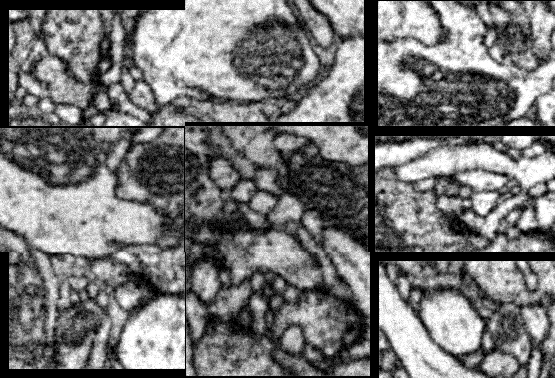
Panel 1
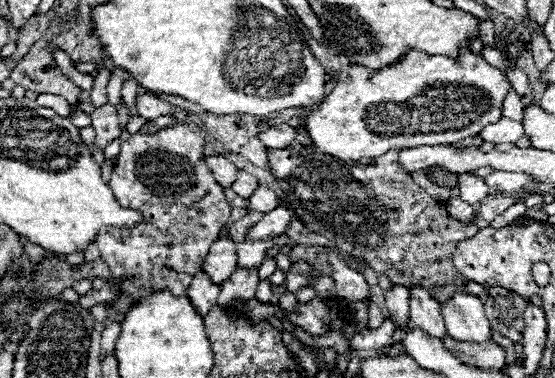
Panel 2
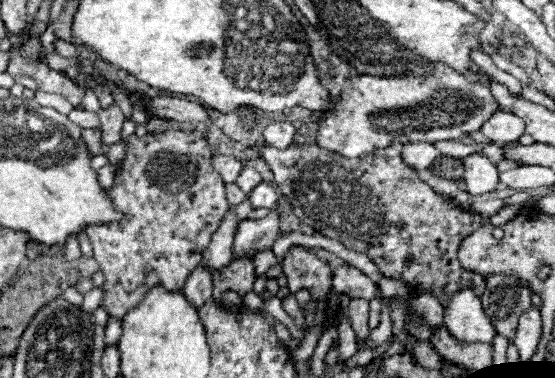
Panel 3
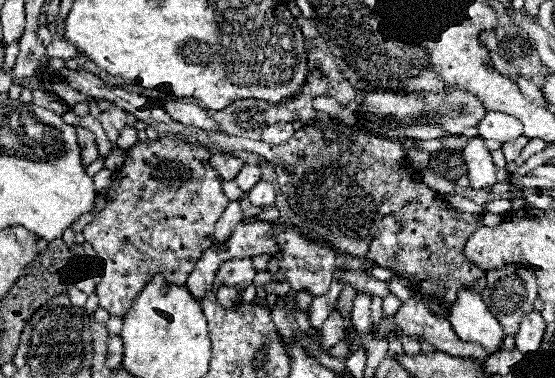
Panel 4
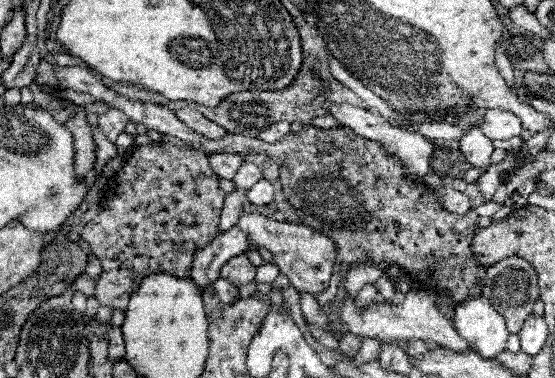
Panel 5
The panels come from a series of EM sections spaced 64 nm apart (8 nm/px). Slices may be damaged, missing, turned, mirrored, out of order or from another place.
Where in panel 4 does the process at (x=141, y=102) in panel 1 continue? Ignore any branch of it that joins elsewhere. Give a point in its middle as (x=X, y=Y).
(x=191, y=114)

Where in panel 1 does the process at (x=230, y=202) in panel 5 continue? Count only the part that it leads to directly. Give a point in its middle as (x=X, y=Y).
(x=206, y=280)

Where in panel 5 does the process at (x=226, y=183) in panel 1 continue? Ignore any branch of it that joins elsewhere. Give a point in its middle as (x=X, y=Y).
(x=227, y=166)

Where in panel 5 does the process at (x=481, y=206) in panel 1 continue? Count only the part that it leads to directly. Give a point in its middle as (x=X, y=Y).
(x=478, y=149)

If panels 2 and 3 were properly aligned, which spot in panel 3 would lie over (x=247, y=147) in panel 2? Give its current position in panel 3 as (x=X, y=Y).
(x=254, y=145)

